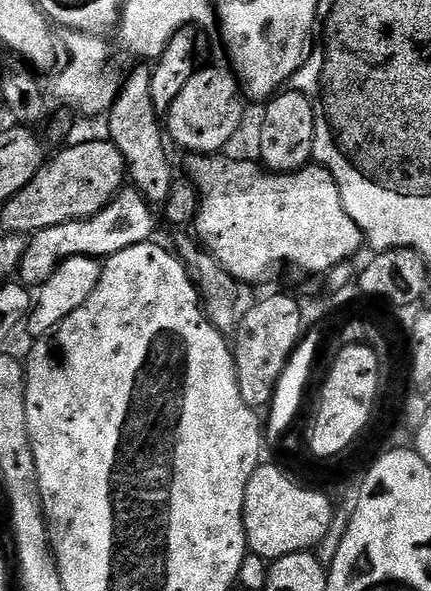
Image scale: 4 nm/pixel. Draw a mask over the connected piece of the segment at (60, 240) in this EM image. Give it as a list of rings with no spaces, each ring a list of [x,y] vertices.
[[[124,187],[110,203],[106,203],[106,207],[102,207],[102,211],[89,217],[40,229],[28,237],[26,255],[22,255],[22,263],[18,270],[19,280],[25,286],[39,287],[46,283],[50,274],[66,259],[71,257],[107,259],[118,255],[118,251],[126,251],[126,247],[138,247],[142,243],[152,241],[156,233],[156,217],[152,212],[153,206],[139,191]]]

